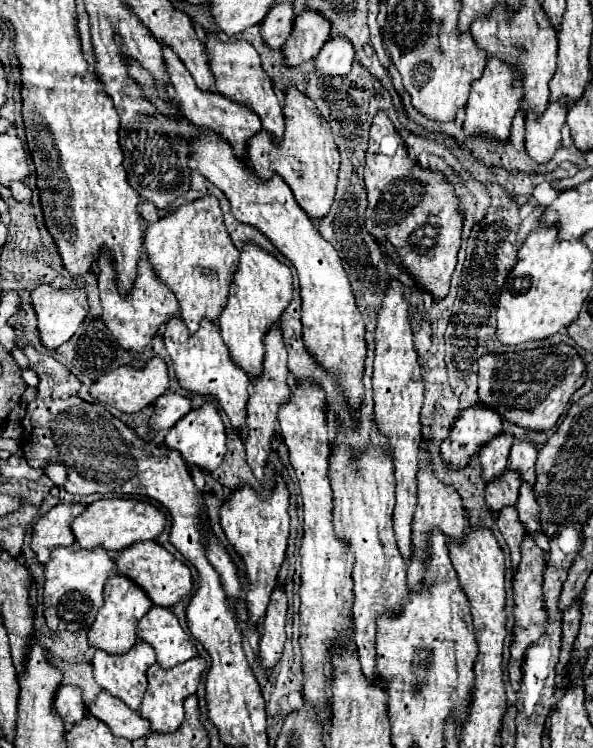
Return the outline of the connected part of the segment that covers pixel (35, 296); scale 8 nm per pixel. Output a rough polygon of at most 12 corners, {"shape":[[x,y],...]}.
{"shape":[[33,290],[41,342],[67,342],[87,318],[87,292]]}

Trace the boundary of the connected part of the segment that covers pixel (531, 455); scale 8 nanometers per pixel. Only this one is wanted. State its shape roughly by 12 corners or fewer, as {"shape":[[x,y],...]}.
{"shape":[[519,440],[511,448],[511,468],[523,482],[535,482],[537,442]]}

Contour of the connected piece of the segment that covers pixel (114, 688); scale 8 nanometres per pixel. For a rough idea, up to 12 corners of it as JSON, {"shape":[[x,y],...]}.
{"shape":[[137,640],[127,654],[97,650],[97,684],[139,710],[153,648]]}

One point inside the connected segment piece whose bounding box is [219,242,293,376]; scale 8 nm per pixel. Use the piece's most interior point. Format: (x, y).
(261, 288)

